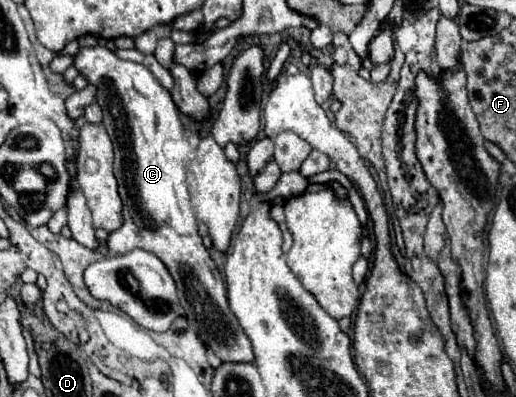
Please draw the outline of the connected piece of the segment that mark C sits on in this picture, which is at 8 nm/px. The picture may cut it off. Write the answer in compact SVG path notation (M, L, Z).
M101 45L79 47L73 65L89 85L97 87L103 125L115 147L115 177L123 199L125 223L109 235L109 249L113 253L145 249L157 255L177 283L185 319L195 327L197 337L213 349L223 363L253 363L255 359L249 337L241 331L237 317L229 309L225 281L197 233L185 163L169 161L163 153L167 141L185 139L185 129L169 91L161 87L145 65L119 59L113 51Z

